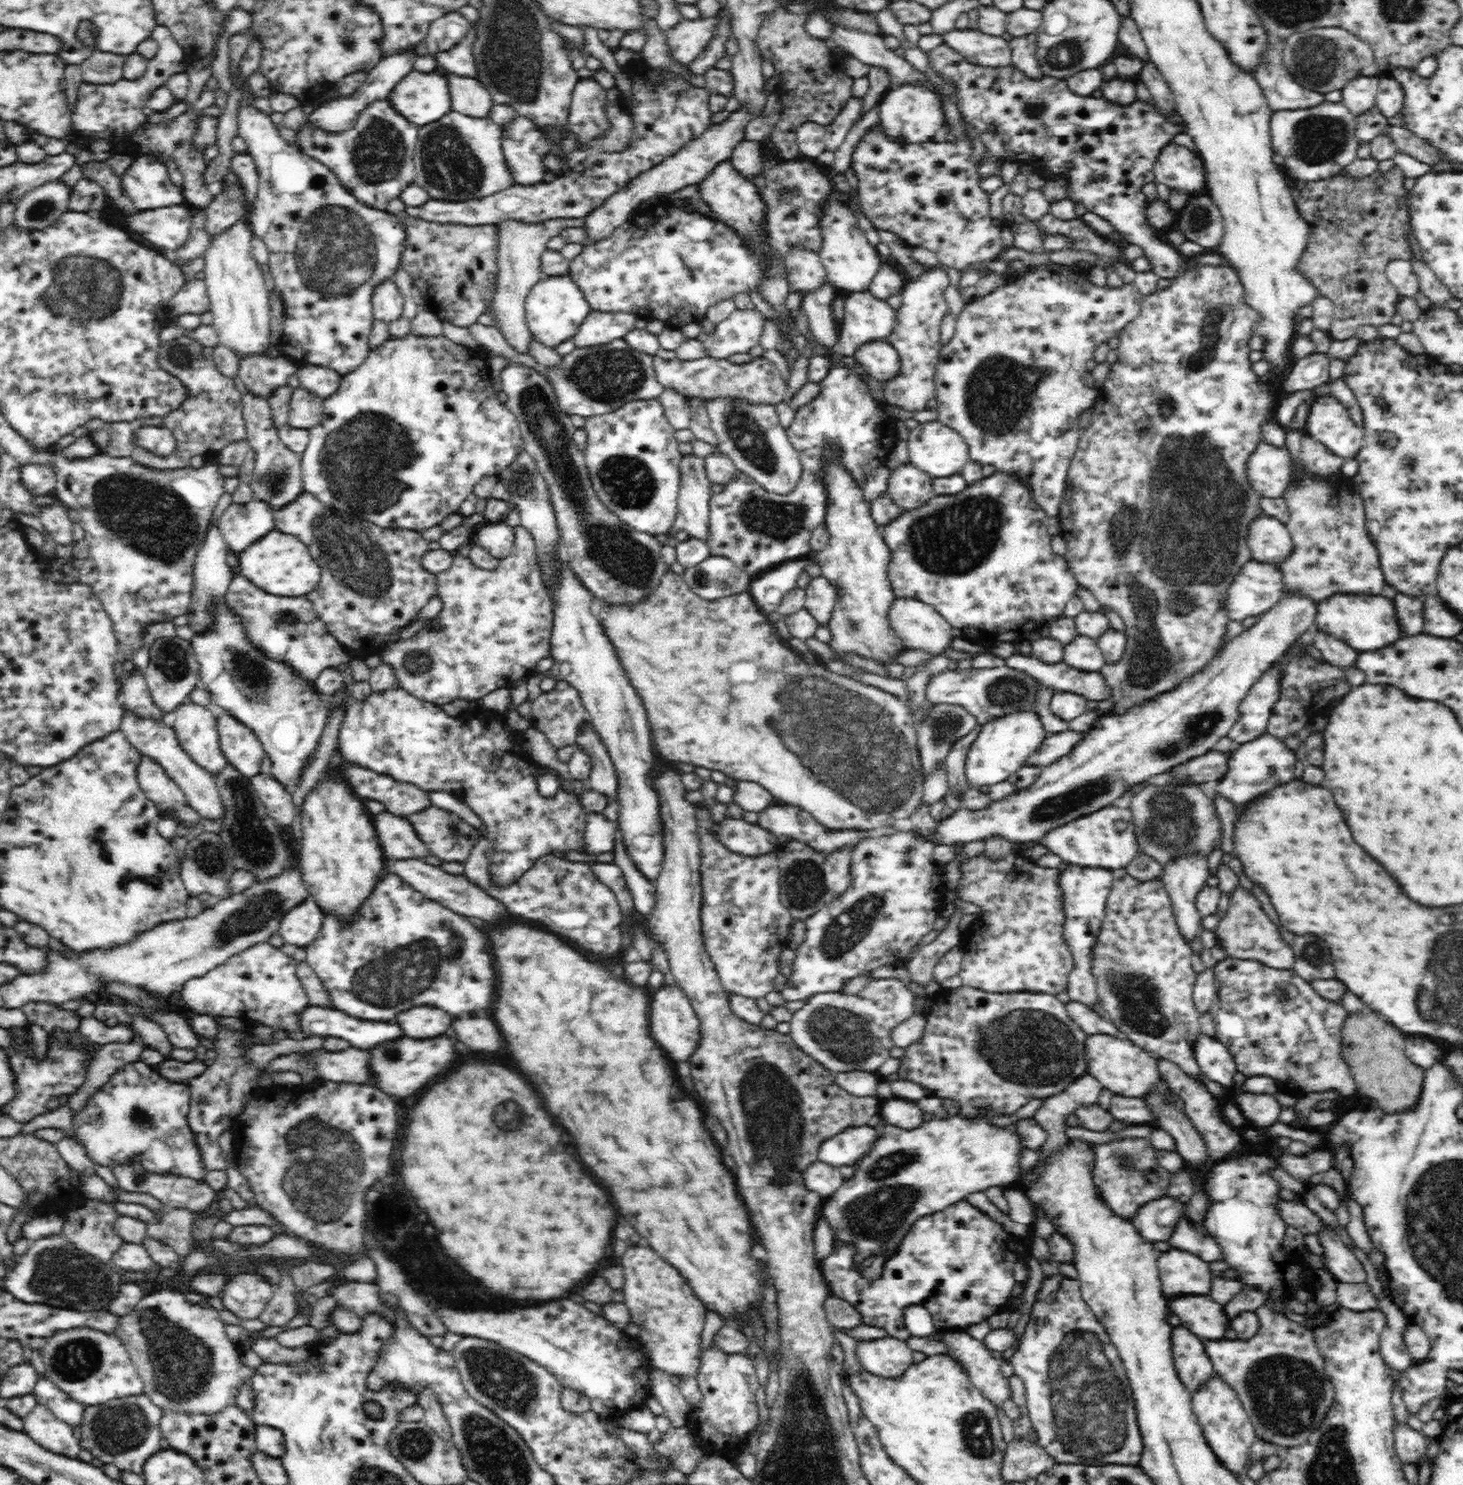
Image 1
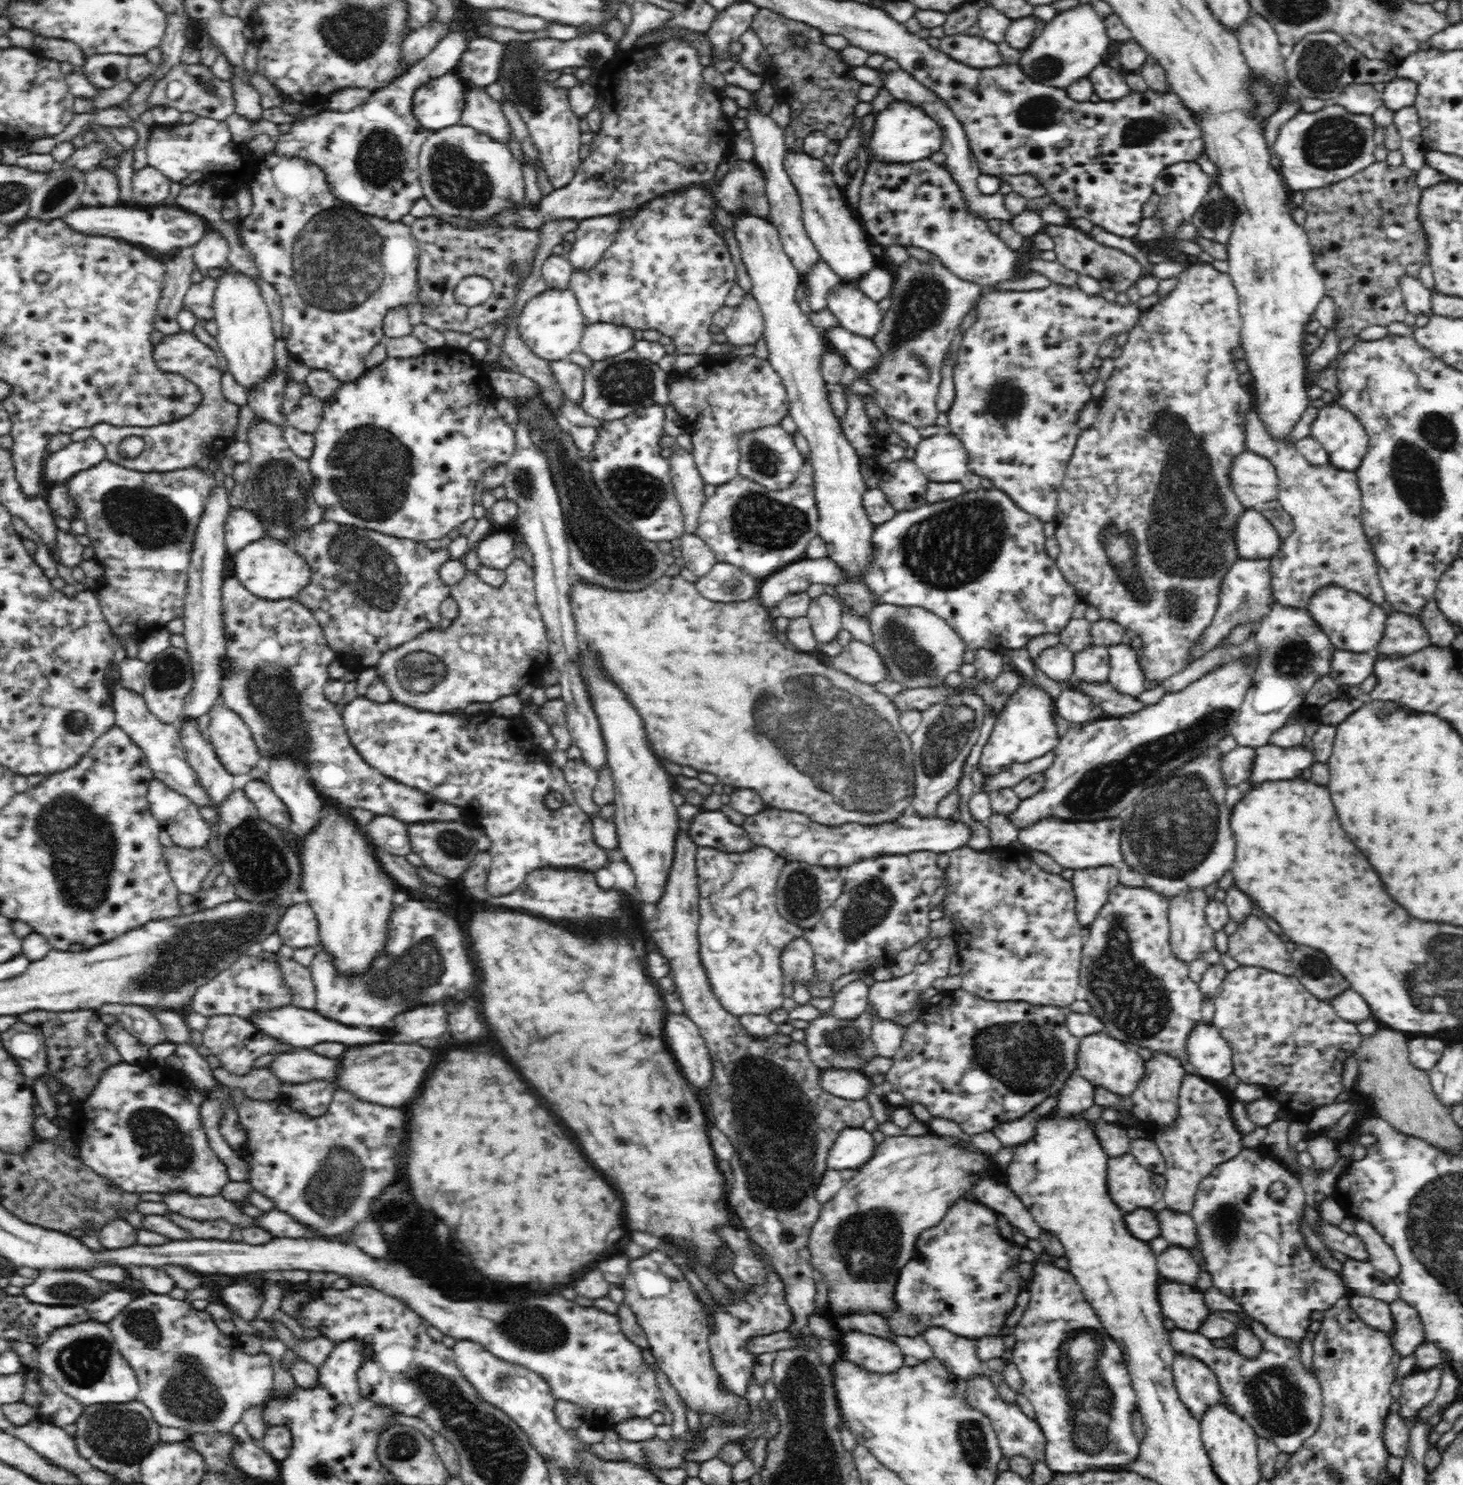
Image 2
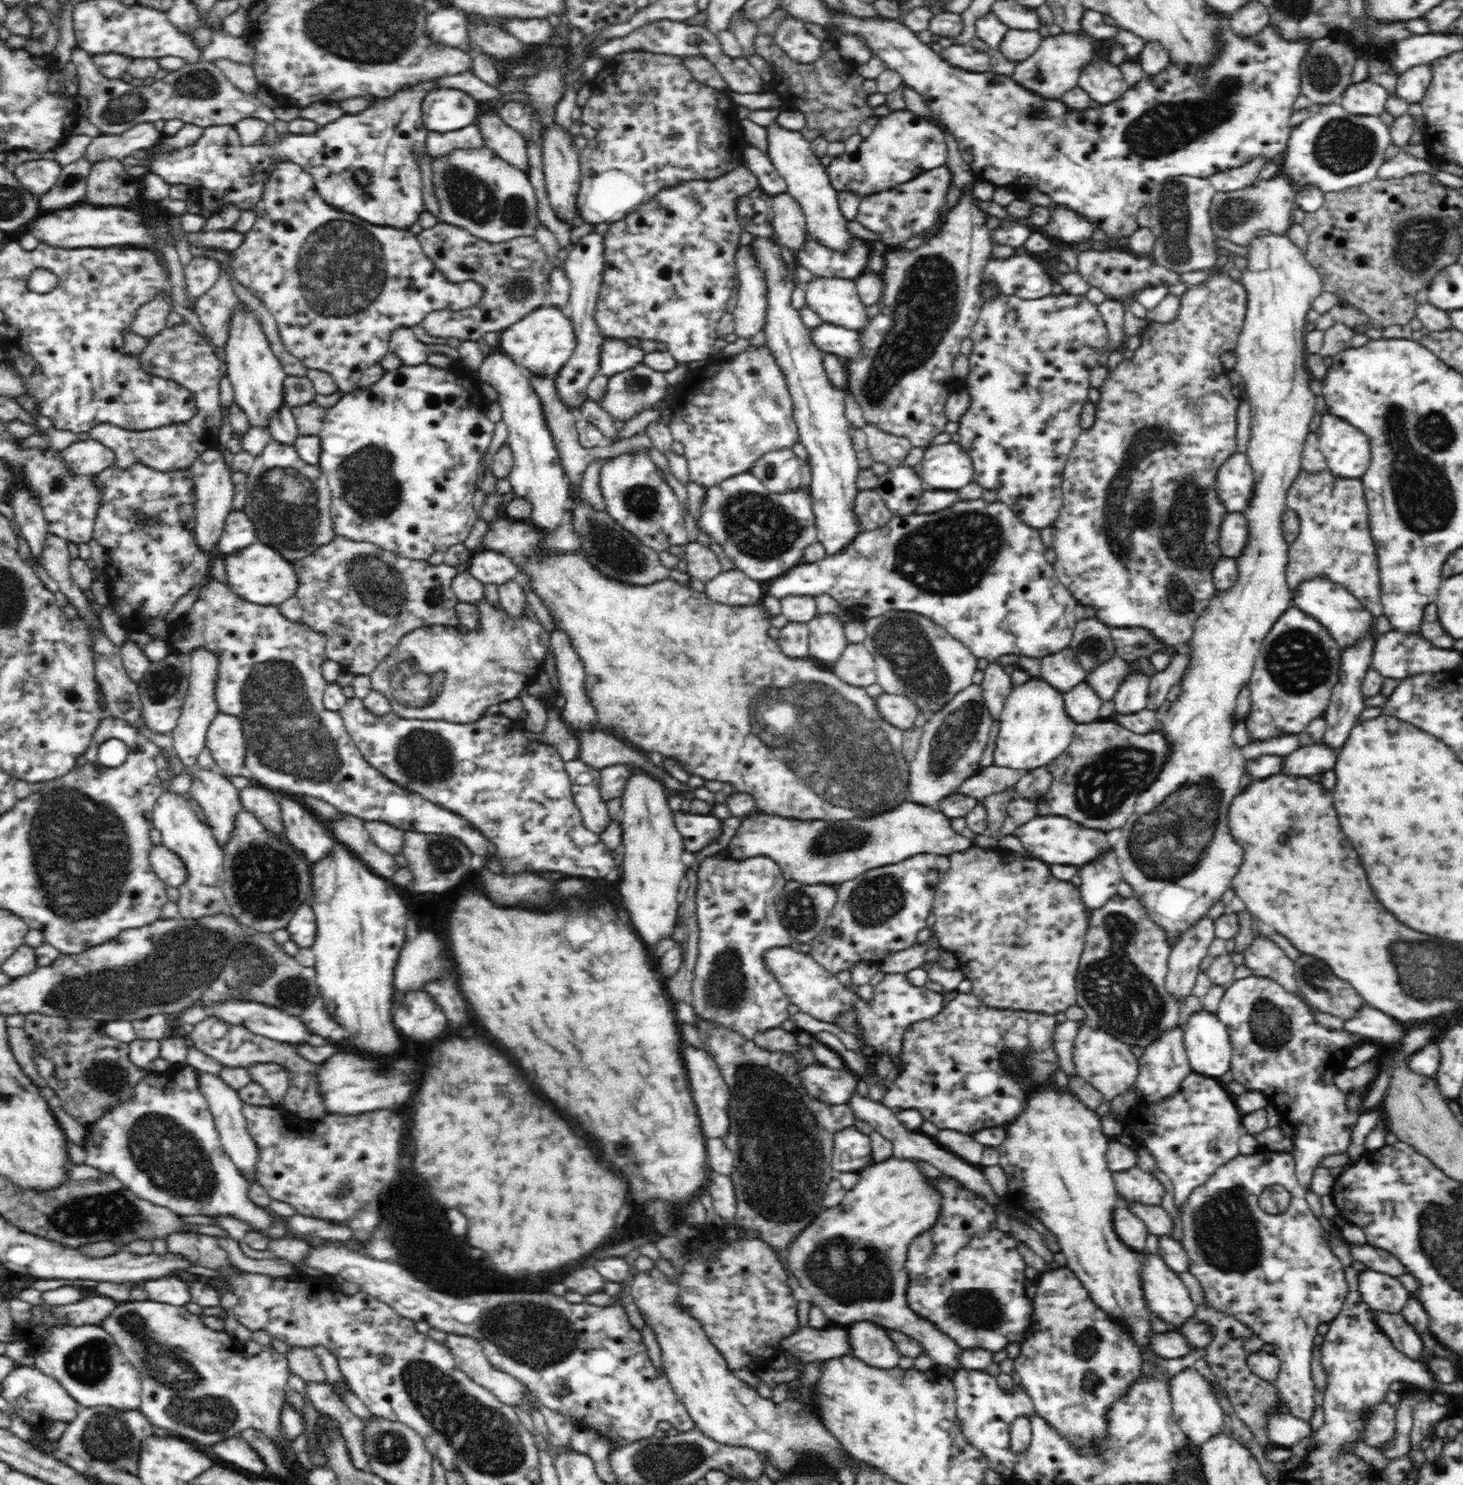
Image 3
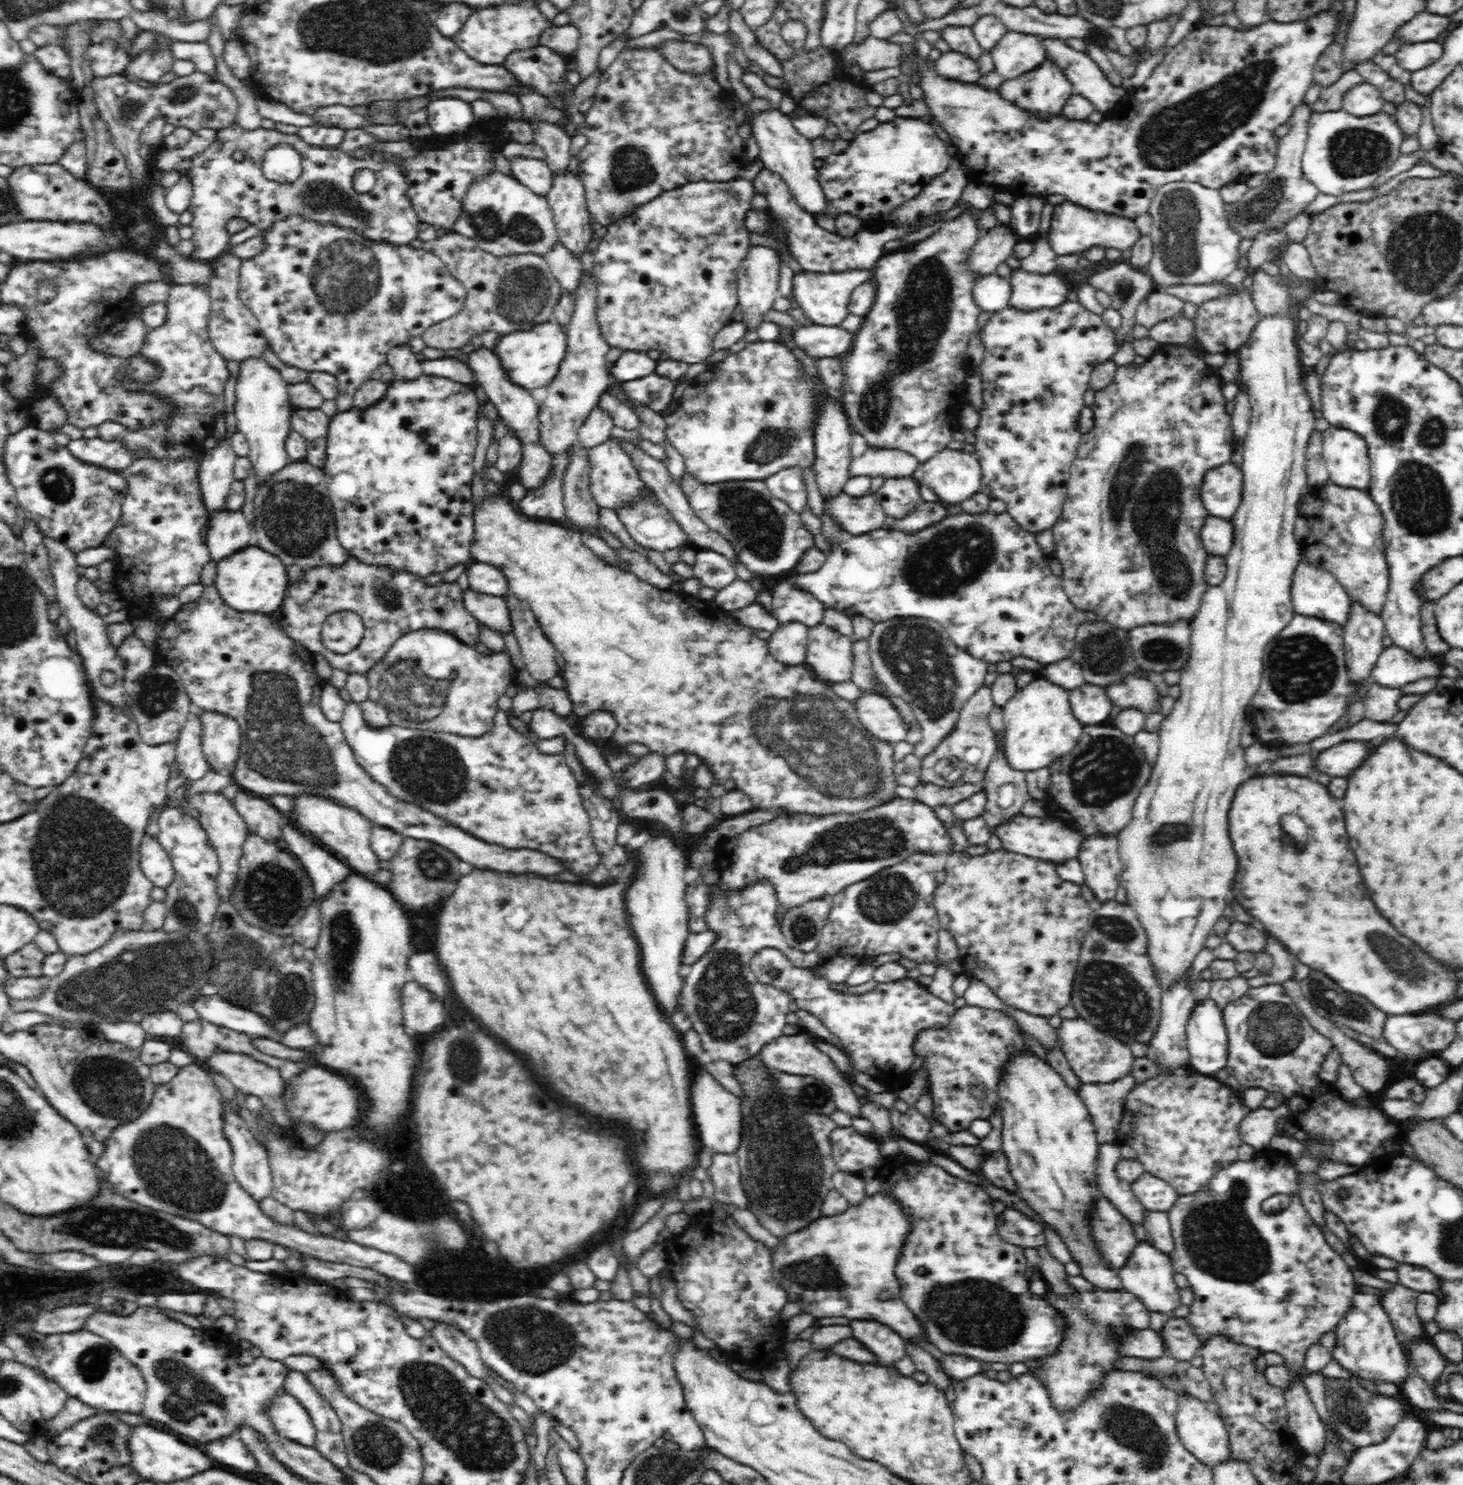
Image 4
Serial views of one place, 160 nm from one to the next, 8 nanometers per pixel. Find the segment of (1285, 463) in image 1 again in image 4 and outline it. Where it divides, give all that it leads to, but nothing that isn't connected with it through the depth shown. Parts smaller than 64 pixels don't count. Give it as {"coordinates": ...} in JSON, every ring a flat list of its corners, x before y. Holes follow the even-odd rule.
{"coordinates":[[1234,462,1209,470,1202,482,1202,501,1210,516,1232,519,1241,505,1244,475]]}

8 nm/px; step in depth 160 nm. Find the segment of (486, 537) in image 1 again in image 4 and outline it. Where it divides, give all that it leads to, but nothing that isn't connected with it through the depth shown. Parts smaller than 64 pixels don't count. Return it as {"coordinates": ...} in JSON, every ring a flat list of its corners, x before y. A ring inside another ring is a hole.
{"coordinates":[[470,561,466,567,466,573,470,588,478,592,502,597,512,590,503,569,496,567,494,563]]}

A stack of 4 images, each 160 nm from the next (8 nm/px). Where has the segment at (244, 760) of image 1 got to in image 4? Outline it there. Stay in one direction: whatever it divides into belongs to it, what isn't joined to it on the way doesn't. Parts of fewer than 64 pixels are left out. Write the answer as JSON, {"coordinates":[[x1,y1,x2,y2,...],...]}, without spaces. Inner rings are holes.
{"coordinates":[[214,711,202,713,202,750,211,769,221,773,233,770,241,741,242,728,236,719]]}

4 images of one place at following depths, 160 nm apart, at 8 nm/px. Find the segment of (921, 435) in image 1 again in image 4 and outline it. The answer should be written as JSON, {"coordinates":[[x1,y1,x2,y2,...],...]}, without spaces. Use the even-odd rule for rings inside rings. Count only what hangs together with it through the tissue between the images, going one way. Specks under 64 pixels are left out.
{"coordinates":[[947,446,920,464,924,484,935,492,938,498,950,504,959,504,973,492,979,490,981,468,975,455,964,450,953,450]]}

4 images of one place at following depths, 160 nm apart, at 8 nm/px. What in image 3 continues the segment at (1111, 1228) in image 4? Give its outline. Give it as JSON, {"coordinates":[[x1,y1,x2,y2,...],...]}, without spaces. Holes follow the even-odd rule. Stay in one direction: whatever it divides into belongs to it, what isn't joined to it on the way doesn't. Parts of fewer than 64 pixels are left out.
{"coordinates":[[1119,1205,1114,1210,1114,1227,1118,1237,1125,1242,1130,1249,1144,1251,1146,1236,1148,1236,1148,1225,1137,1214,1132,1213,1127,1206]]}

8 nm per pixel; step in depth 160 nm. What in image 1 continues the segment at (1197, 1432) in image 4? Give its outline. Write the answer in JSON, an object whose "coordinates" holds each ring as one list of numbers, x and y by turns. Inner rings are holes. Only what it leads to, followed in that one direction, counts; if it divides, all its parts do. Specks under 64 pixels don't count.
{"coordinates":[[1182,1324,1171,1328,1171,1351,1178,1376,1190,1391,1194,1392,1214,1373,1205,1340]]}

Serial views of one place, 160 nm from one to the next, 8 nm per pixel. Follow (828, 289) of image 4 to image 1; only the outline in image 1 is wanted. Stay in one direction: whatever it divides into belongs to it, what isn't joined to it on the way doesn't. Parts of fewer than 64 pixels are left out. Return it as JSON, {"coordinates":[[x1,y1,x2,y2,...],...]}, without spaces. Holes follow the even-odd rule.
{"coordinates":[[870,292,851,293,844,298,844,319,840,322,840,338,836,350,843,356,853,356,860,346,870,341,886,341,894,333,897,322,897,310,887,301,876,298]]}

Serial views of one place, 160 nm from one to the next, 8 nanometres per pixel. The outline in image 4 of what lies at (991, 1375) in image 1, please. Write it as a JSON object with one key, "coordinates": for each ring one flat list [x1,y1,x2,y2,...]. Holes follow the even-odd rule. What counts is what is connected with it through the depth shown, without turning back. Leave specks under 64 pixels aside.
{"coordinates":[[892,1190,865,1194,859,1203,848,1205,840,1214,814,1220,806,1228,788,1234,772,1251,774,1277,786,1286,790,1300,798,1298,804,1312,816,1318,844,1316,848,1320,882,1322,903,1339,920,1338,929,1342,929,1334,901,1297,897,1278,898,1258,913,1229,914,1220]]}

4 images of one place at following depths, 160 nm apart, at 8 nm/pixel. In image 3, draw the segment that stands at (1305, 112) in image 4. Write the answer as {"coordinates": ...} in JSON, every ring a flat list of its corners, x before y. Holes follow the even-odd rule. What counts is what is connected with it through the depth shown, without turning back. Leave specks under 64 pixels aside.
{"coordinates":[[1280,171,1270,180,1259,180,1258,184,1251,185,1248,188,1232,190,1232,192,1215,191,1209,206,1210,226,1214,236,1217,236,1218,239,1229,240,1232,244,1238,244,1238,246,1245,246,1260,231,1286,232,1287,228,1293,223,1292,210,1297,207,1295,198,1299,189,1296,187,1288,181,1286,174]]}

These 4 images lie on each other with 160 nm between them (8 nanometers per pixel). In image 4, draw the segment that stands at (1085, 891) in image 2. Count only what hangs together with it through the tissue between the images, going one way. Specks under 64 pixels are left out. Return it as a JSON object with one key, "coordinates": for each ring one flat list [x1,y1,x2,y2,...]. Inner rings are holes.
{"coordinates":[[1102,835,1088,836,1086,838,1088,838,1088,840,1084,841,1078,854,1078,859,1081,862,1083,870,1084,883,1094,892,1096,900,1100,900,1101,903,1112,901,1121,886,1119,876,1123,869,1123,864,1117,851,1117,837,1114,835]]}

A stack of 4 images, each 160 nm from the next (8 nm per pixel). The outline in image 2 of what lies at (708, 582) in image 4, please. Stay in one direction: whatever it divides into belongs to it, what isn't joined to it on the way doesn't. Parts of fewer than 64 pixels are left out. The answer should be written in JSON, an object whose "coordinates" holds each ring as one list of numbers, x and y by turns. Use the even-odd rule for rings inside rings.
{"coordinates":[[686,533,681,538,684,566,698,578,706,576,716,564,714,552,694,533]]}

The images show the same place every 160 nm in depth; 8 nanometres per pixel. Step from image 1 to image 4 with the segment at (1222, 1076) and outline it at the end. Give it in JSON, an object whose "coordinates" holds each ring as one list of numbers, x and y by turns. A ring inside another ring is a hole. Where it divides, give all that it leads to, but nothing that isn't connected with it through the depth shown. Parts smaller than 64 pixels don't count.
{"coordinates":[[1211,999,1199,1002,1187,1027,1189,1067,1199,1074,1218,1073,1227,1069,1229,1037,1222,1012]]}

